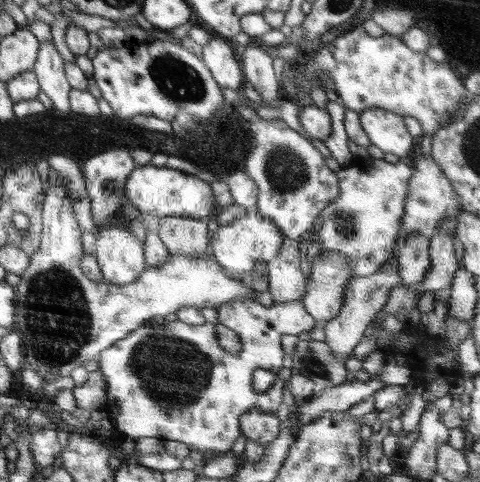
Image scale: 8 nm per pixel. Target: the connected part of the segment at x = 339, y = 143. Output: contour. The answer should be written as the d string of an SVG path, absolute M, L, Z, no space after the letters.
M328 101L328 113L331 117L331 134L323 140L331 157L334 157L341 166L348 166L354 156L348 148L348 136L344 125L345 106L342 103Z

